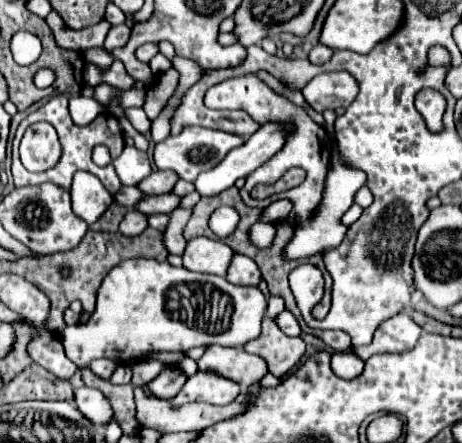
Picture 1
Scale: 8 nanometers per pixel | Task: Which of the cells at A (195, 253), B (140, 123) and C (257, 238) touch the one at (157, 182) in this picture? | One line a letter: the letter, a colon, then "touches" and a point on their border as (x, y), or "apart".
A: apart
B: apart
C: apart

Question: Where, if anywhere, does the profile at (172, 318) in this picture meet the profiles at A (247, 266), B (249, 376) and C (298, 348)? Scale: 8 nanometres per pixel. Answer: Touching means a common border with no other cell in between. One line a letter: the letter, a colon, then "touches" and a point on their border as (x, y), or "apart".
A: touches (239, 284)
B: touches (224, 345)
C: touches (259, 332)

